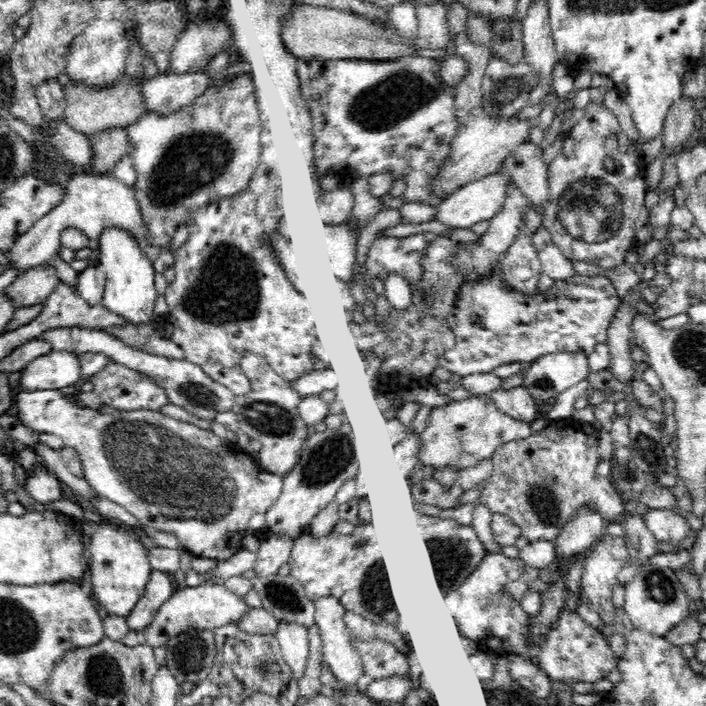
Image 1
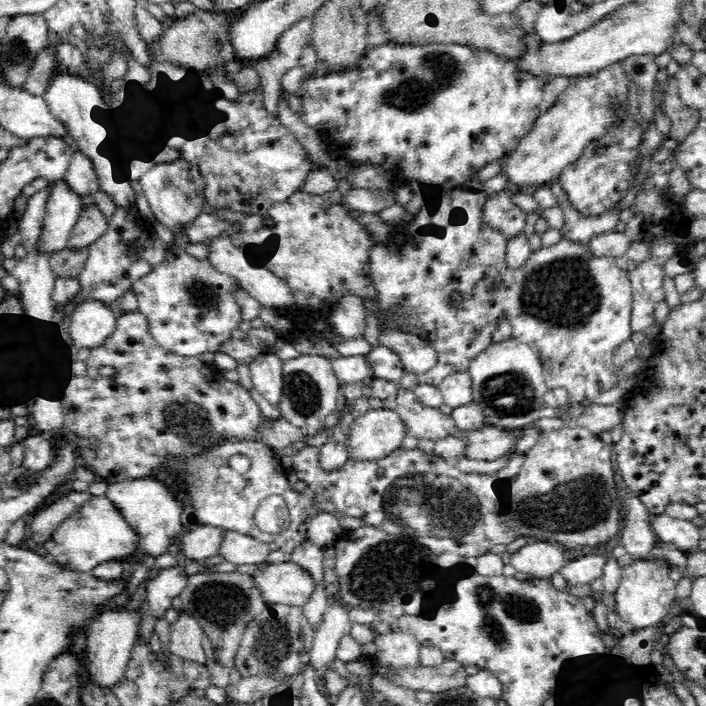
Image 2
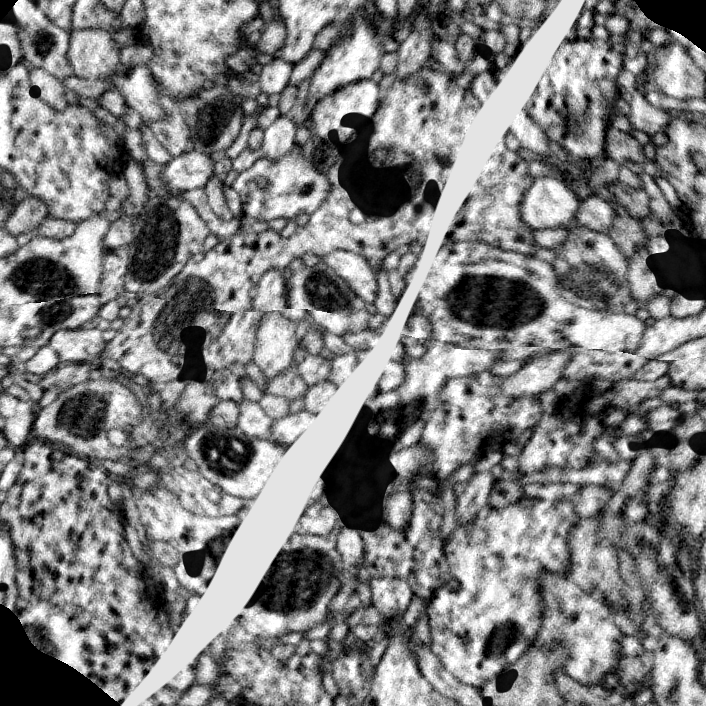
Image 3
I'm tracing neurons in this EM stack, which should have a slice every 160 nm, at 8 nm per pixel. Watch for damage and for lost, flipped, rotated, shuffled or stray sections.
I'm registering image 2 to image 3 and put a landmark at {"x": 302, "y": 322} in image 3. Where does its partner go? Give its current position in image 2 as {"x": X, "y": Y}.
{"x": 360, "y": 413}

